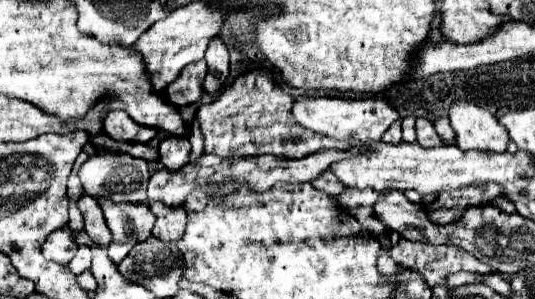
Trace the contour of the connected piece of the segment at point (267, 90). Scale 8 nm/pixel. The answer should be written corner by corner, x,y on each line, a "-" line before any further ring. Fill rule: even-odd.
250,71
224,89
224,93
198,109
198,121
206,141
206,153
214,153
218,157
232,155
260,155
260,153
282,153
290,159
300,159
306,153
314,153
322,147
336,147
340,151
348,151
348,141
336,141
324,137
320,133
312,133
292,121
292,105
296,99
285,92
262,71
-
298,135
300,143
290,143
284,139

